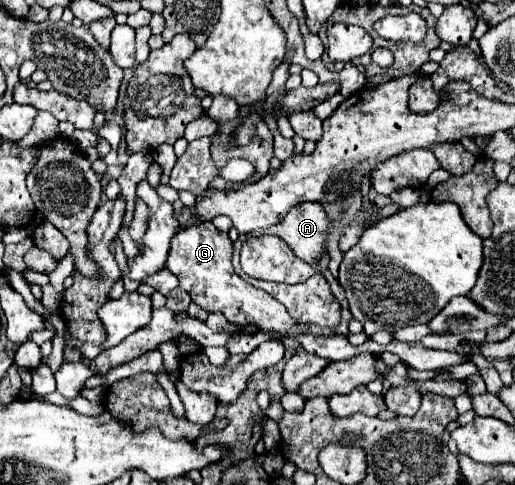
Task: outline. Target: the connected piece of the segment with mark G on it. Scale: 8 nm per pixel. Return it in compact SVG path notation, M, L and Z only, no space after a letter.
M203 222L199 226L185 228L175 236L175 242L171 242L171 254L167 258L167 270L171 270L179 278L179 288L189 292L195 304L199 304L207 312L223 312L231 324L255 324L263 332L273 328L271 332L277 334L307 334L309 326L295 322L281 302L277 302L265 290L247 284L241 276L235 274L231 256L231 238L225 232L219 232L213 222Z

